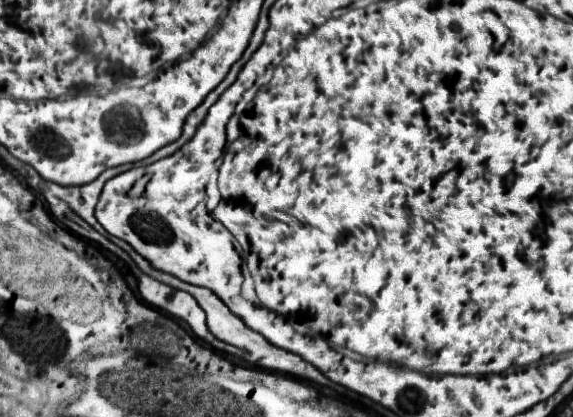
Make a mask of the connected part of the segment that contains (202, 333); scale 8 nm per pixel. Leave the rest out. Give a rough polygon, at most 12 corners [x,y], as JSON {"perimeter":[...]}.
{"perimeter":[[138,267],[140,295],[148,305],[180,317],[200,339],[230,349],[208,331],[206,315],[190,293],[154,281]]}

